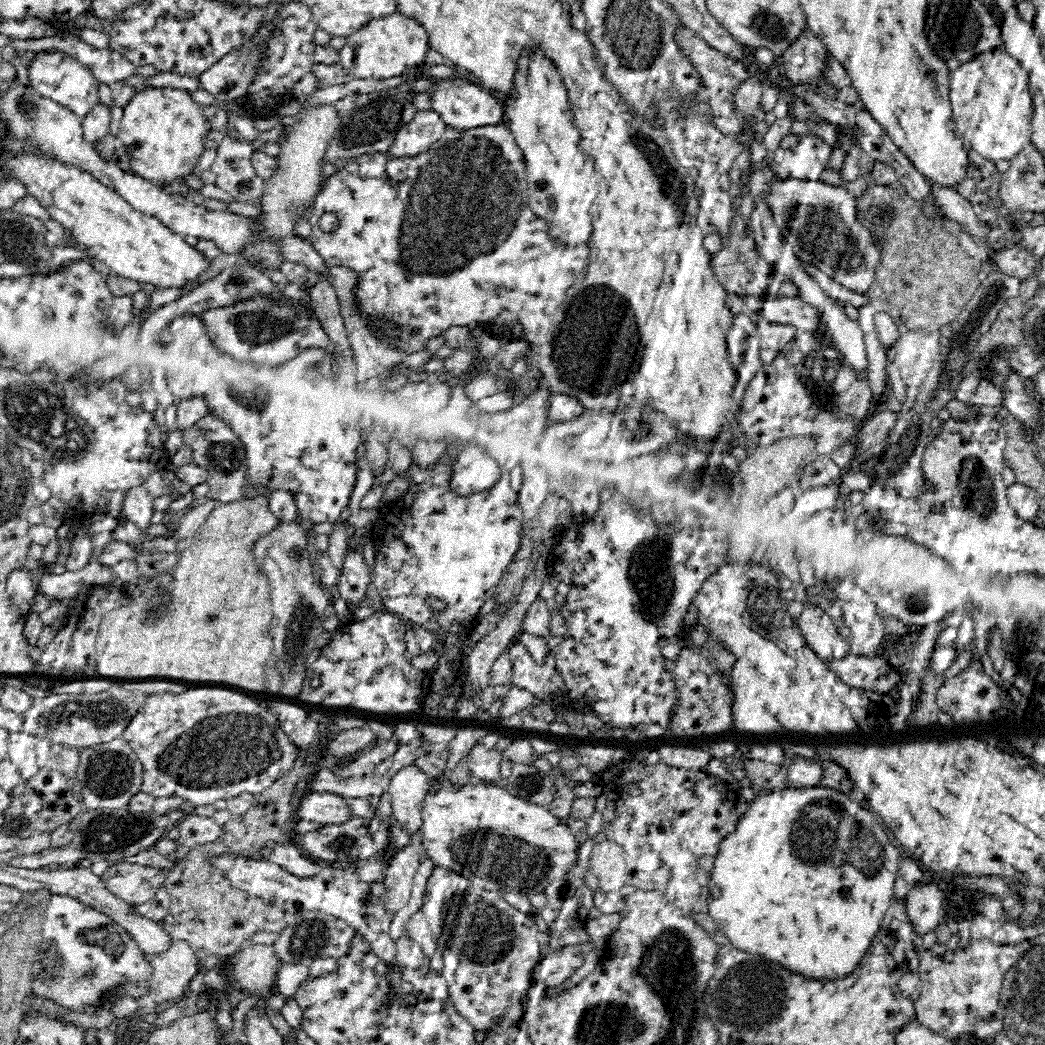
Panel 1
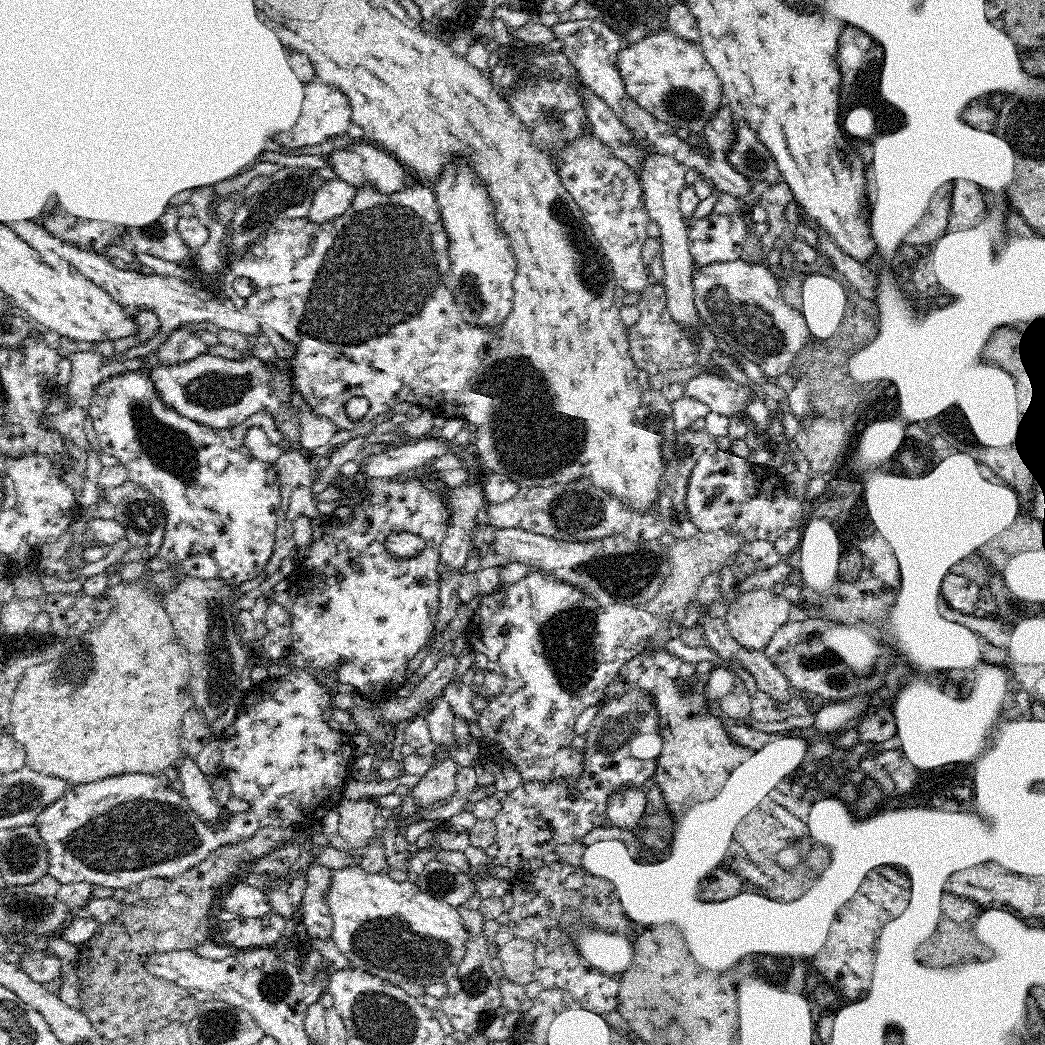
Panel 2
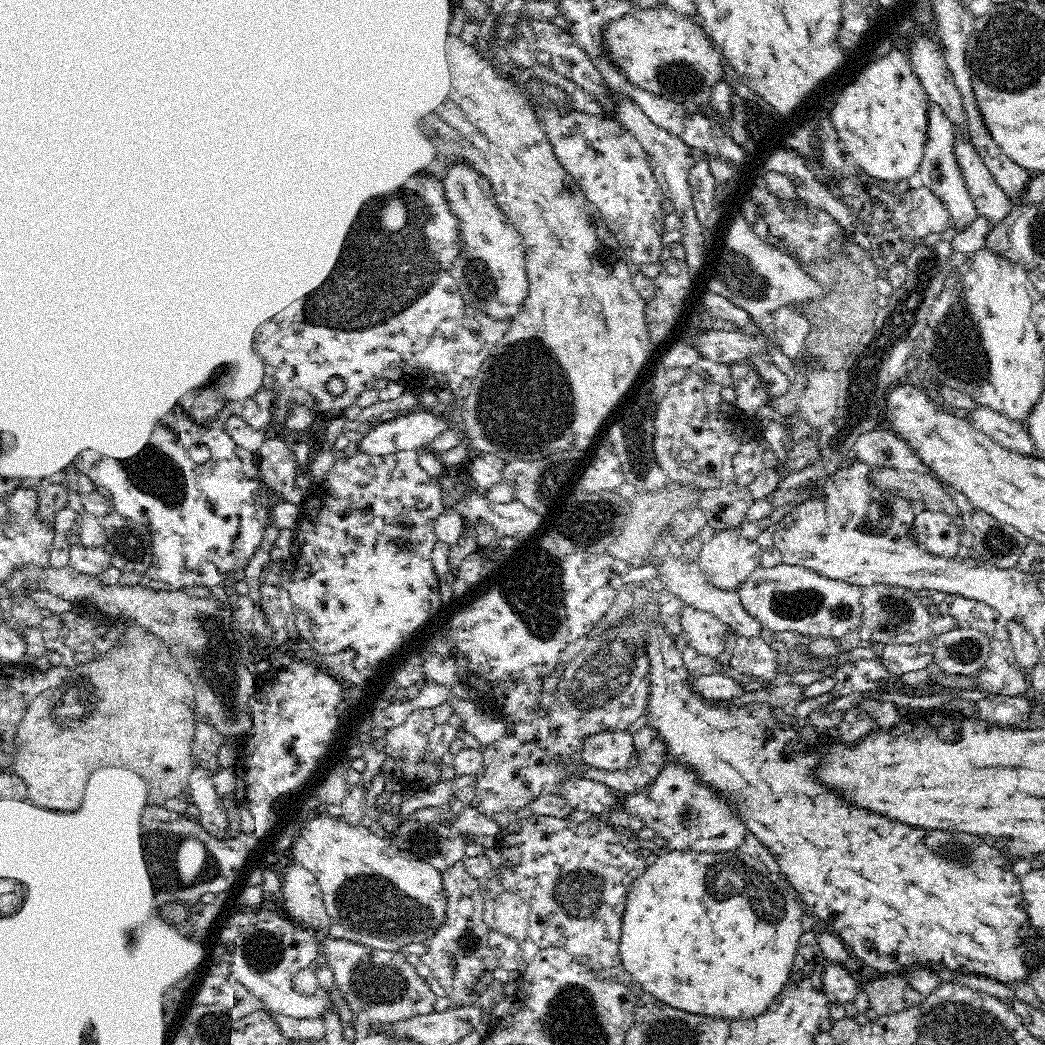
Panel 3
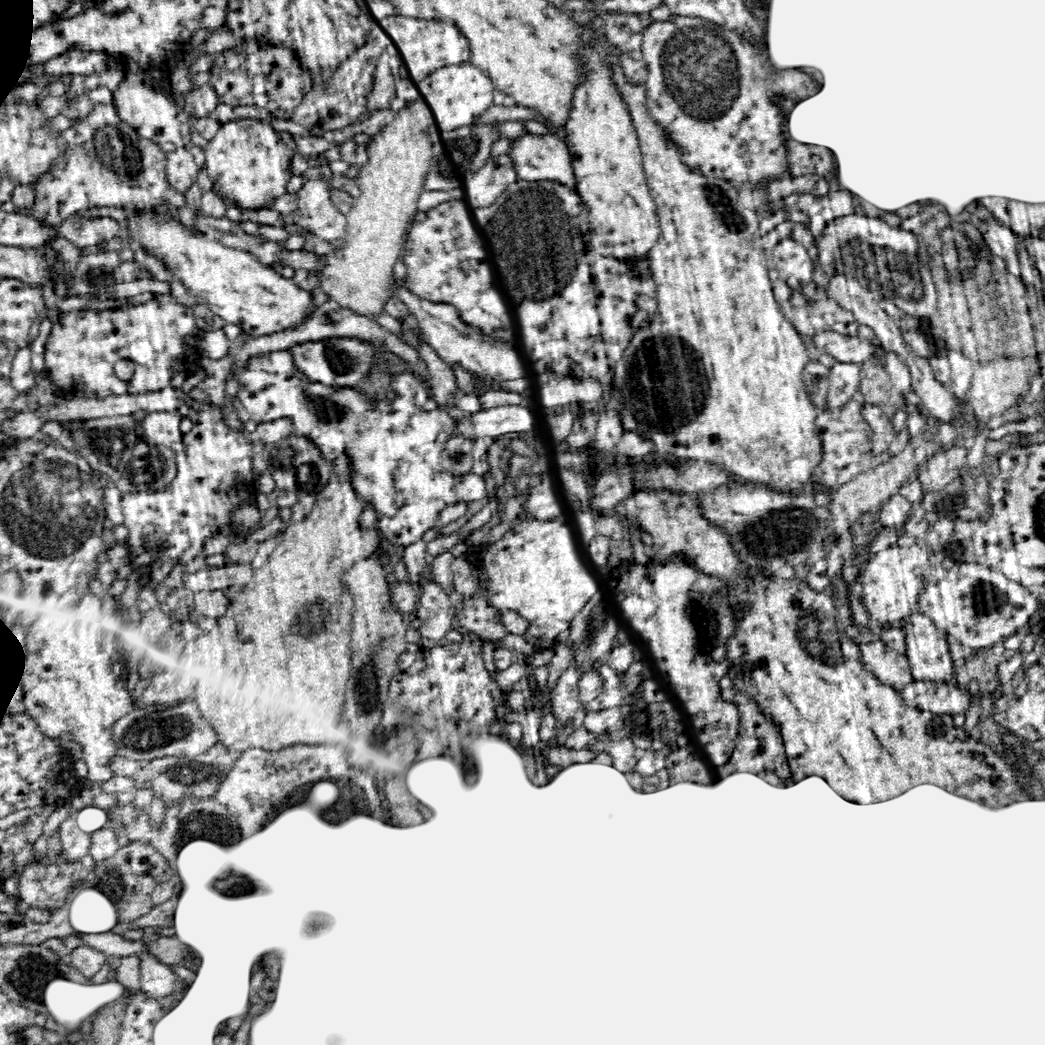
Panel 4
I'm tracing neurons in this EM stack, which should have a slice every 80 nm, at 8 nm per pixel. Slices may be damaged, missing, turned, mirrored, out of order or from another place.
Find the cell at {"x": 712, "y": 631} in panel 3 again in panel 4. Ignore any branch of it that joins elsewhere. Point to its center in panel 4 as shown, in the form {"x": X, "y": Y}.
{"x": 892, "y": 668}

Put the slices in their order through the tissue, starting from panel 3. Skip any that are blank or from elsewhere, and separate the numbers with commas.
3, 2, 1, 4

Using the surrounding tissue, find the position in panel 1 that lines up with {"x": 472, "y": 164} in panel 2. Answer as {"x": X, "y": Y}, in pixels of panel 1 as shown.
{"x": 553, "y": 89}

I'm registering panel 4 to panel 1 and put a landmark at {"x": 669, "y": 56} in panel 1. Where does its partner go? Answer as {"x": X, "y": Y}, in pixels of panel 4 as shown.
{"x": 738, "y": 99}

